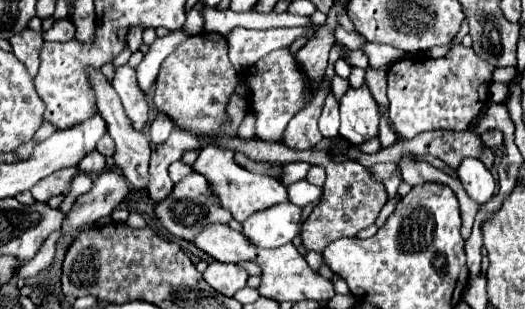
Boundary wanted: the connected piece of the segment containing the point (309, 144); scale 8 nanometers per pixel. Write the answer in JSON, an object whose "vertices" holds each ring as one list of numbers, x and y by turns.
{"vertices":[[336,42,329,53,328,66,325,71,326,81,319,90,319,94,303,108,299,110,291,122,287,124,283,136,281,136,281,144,293,148,293,150,311,150,317,142,323,140,321,132,318,128,319,116,321,116,321,108,323,108,323,100,330,88,332,77,335,74,334,63,339,58,339,50,343,46,340,42]]}

